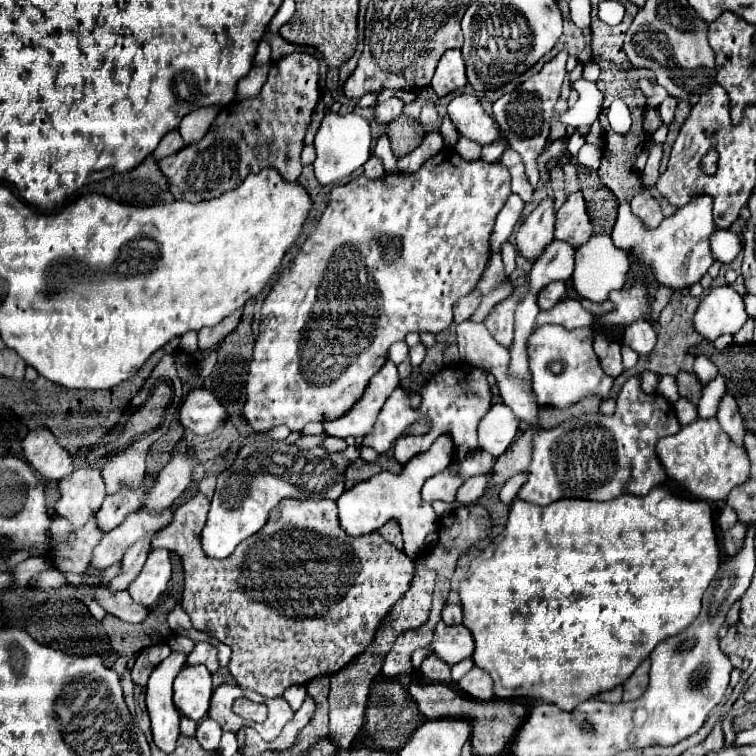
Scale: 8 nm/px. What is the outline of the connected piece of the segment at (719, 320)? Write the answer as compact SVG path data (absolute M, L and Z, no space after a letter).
M728 285L706 293L692 317L692 327L698 335L706 337L706 341L716 341L724 333L738 333L746 319L748 313L744 309L742 295Z

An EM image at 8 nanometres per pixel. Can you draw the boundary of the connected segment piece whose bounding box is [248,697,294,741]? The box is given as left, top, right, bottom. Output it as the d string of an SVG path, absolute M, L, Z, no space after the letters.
M278 697L278 699L256 699L260 703L264 703L268 707L268 719L264 723L248 723L250 727L254 727L264 741L272 741L280 731L282 727L292 719L294 711L290 709L290 705L286 703L284 697Z

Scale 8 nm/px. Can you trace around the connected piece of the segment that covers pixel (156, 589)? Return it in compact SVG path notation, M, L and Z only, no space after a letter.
M154 549L148 555L148 561L136 581L128 587L128 593L136 603L152 607L158 597L168 589L168 581L172 575L170 565L170 551L168 549Z

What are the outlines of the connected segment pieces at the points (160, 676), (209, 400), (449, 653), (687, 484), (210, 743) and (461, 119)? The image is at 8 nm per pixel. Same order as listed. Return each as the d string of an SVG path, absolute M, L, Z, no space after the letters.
M172 653L158 667L154 667L146 685L146 707L152 721L154 743L164 751L176 749L180 735L180 713L172 703L172 683L186 665L186 653Z
M206 389L190 391L180 407L180 423L184 425L184 429L190 429L202 437L210 435L226 419L226 409Z
M442 621L436 625L436 635L432 639L432 647L436 647L436 657L448 665L454 665L462 659L472 657L474 639L472 633L464 625L448 627Z
M696 419L682 427L678 433L668 435L656 443L658 459L668 475L668 479L696 499L724 501L728 493L744 483L750 475L750 461L744 447L738 447L722 431L716 419Z
M206 717L198 723L196 729L196 739L198 743L206 749L206 751L218 751L218 743L222 737L222 729L218 727L218 723L214 723L214 719Z
M458 95L448 105L448 115L458 131L458 135L476 141L480 145L496 143L502 139L498 123L484 111L482 103L474 95Z

